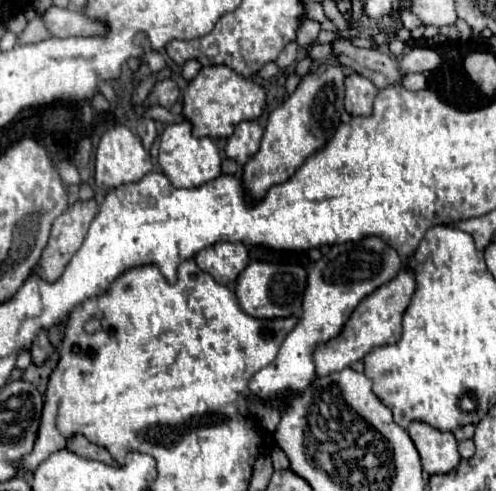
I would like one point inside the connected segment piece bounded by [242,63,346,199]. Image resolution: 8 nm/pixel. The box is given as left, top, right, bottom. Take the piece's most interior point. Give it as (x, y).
(305, 122)

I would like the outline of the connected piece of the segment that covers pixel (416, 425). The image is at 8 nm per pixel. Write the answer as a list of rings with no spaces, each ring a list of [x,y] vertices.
[[[414,421],[408,427],[408,435],[420,453],[426,473],[450,473],[458,465],[458,441],[450,431],[438,431],[422,421]]]

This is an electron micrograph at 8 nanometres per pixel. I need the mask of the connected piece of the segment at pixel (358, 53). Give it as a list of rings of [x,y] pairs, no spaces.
[[[336,37],[332,43],[332,53],[340,65],[370,79],[378,89],[384,89],[402,79],[398,63],[394,57],[380,53],[378,49],[360,49],[352,45],[348,37]]]

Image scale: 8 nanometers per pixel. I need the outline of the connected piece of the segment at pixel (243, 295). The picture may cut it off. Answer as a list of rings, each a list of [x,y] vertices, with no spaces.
[[[254,261],[238,275],[236,297],[238,297],[240,307],[252,317],[274,319],[274,317],[300,315],[302,297],[306,289],[306,277],[308,275],[302,265],[274,265],[274,263]]]

